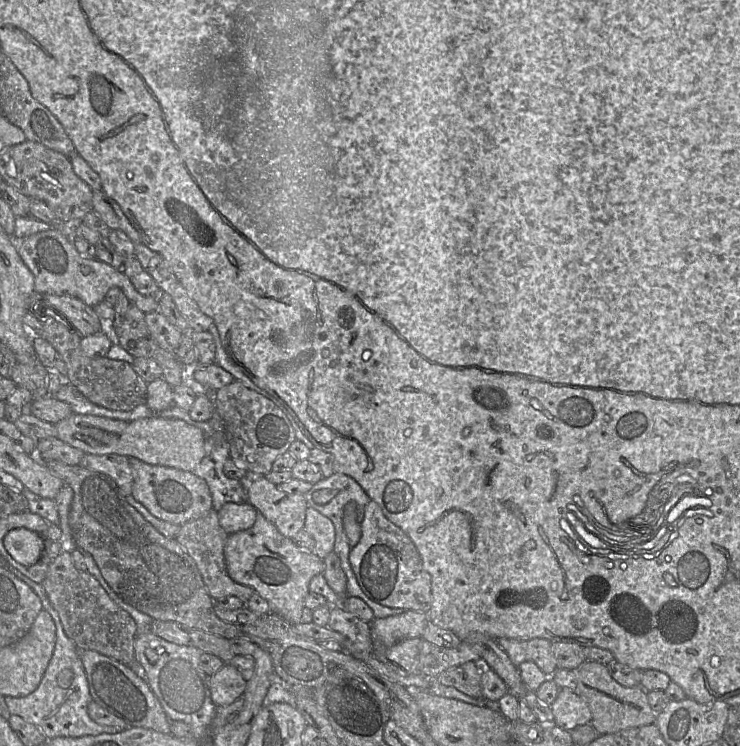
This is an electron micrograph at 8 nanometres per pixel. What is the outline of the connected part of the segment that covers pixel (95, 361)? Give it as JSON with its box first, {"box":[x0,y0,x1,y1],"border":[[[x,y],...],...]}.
{"box":[27,291,147,411],"border":[[[34,291],[28,299],[27,312],[36,316],[41,324],[41,337],[48,341],[65,362],[66,383],[72,385],[89,402],[115,411],[130,411],[146,403],[147,383],[132,365],[108,357],[90,358],[80,348],[81,335],[55,310],[45,304],[42,294]]]}

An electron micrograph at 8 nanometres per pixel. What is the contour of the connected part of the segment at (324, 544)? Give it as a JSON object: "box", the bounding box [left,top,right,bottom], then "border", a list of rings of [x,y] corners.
{"box":[304,506,334,559],"border":[[[309,506],[306,510],[304,528],[316,542],[314,554],[324,559],[329,553],[334,551],[334,524],[330,519],[311,506]]]}

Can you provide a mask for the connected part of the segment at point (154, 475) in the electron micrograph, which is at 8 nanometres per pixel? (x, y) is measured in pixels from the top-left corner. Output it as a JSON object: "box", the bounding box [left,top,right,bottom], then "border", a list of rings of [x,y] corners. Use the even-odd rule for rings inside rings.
{"box":[128,457,213,526],"border":[[[134,457],[128,460],[134,478],[132,495],[156,518],[181,526],[213,509],[212,495],[206,481],[192,471],[150,465]]]}

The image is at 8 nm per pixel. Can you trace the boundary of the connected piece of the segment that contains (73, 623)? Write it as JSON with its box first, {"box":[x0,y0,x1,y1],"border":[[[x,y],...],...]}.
{"box":[41,551,139,671],"border":[[[62,551],[50,562],[46,577],[41,583],[51,605],[59,615],[64,632],[75,643],[78,649],[94,650],[118,660],[135,671],[139,671],[134,650],[134,643],[137,636],[134,619],[108,596],[93,575],[87,571],[78,570],[75,567],[71,551]]]}

